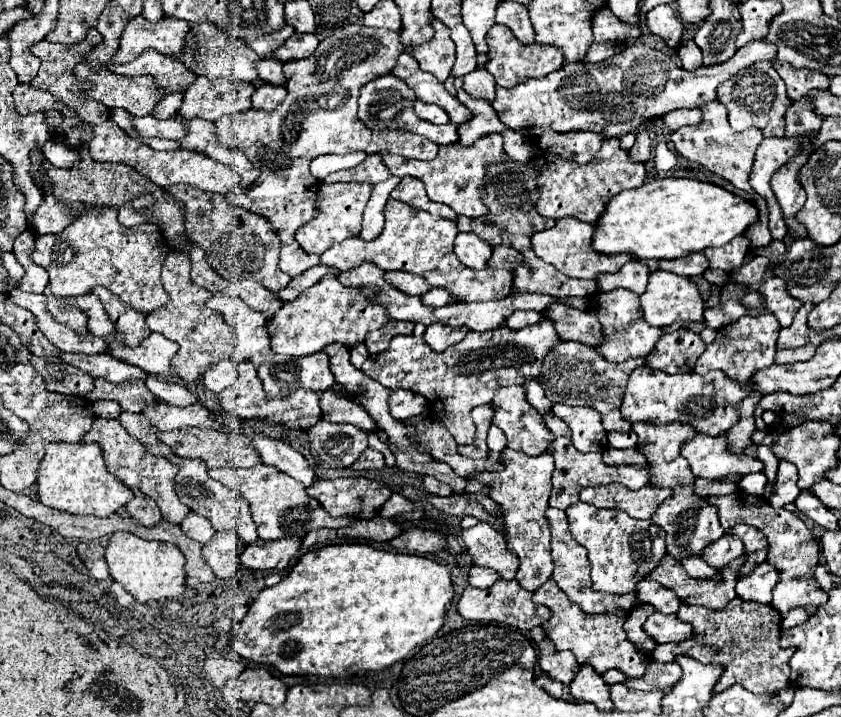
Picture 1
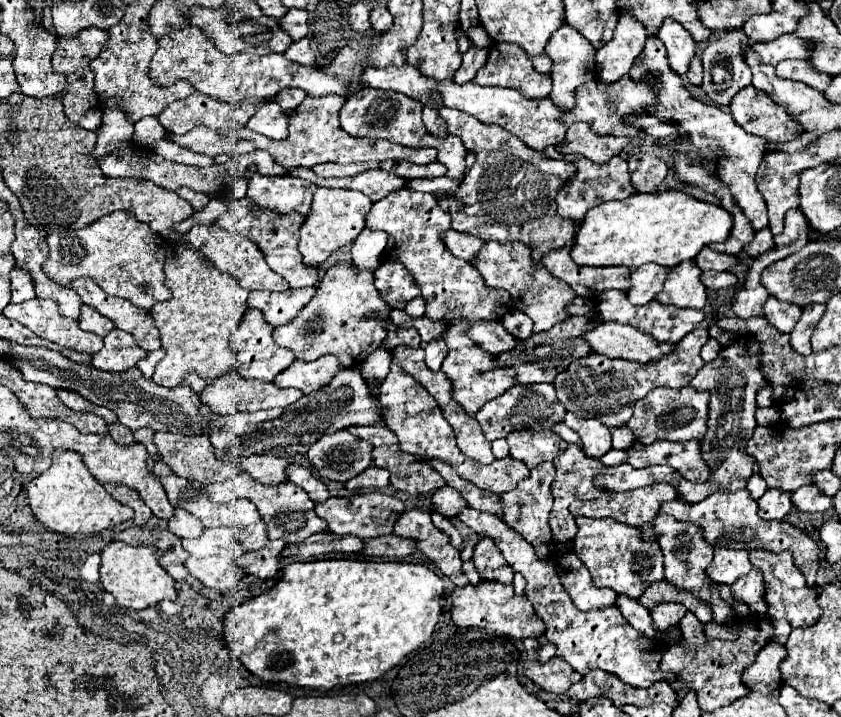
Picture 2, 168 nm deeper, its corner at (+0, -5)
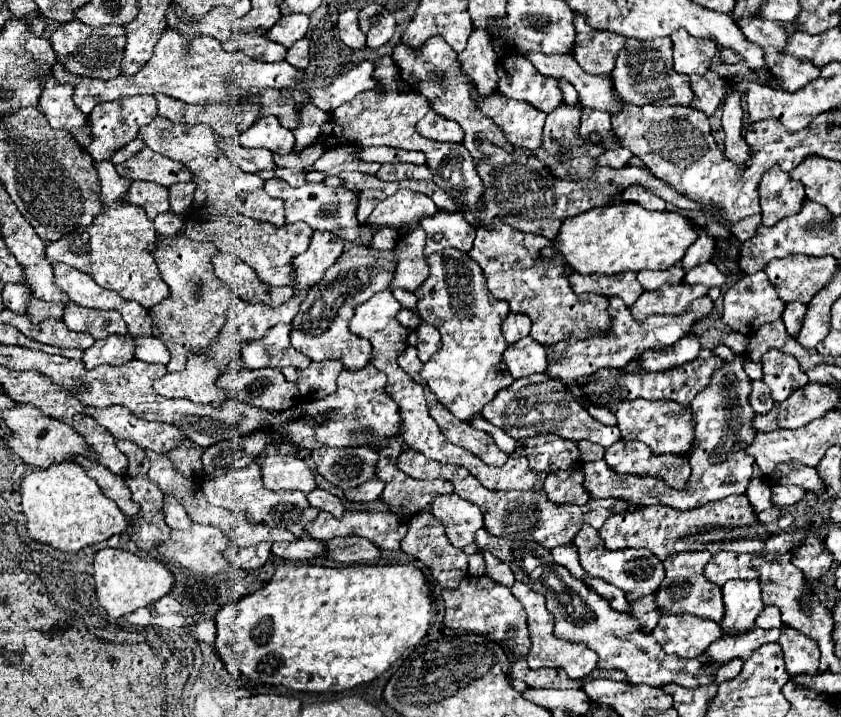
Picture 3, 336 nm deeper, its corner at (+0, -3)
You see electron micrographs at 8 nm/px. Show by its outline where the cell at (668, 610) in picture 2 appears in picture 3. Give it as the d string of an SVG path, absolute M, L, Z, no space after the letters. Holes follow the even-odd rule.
M660 616L658 626L652 630L652 636L668 654L696 658L702 656L708 646L720 636L728 636L734 632L724 630L720 624L712 620L700 620L696 616Z

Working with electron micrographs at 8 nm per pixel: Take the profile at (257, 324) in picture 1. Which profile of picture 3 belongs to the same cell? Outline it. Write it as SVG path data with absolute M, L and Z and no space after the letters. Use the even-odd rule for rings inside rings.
M278 324L268 330L268 336L248 342L242 348L242 362L246 368L276 368L286 366L306 368L310 364L308 356L296 352L290 346L290 324Z

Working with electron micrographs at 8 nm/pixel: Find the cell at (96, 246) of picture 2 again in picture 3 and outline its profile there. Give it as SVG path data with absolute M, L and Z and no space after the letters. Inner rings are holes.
M98 160L94 162L94 168L100 178L102 202L106 204L106 212L96 216L90 226L80 226L60 240L50 242L46 246L46 258L64 262L80 272L90 274L98 286L106 290L116 290L122 298L136 300L148 310L170 296L168 284L162 280L152 256L158 238L154 224L146 218L144 208L120 202L130 182L118 176L110 160Z

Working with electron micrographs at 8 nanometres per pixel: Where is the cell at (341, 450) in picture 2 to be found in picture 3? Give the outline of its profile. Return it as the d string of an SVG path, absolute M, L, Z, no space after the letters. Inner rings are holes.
M316 448L312 450L316 470L334 486L354 488L376 474L378 452L374 448Z

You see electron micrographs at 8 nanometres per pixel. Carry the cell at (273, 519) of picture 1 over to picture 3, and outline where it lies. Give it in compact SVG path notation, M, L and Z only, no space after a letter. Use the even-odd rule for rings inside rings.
M254 462L246 468L238 470L228 470L224 476L206 480L200 484L200 490L204 498L212 506L220 508L230 508L230 510L244 510L252 522L262 522L266 526L278 526L286 528L294 536L302 536L308 528L308 524L318 516L318 508L312 508L306 500L304 492L272 492L264 488L262 478L260 478L260 466Z

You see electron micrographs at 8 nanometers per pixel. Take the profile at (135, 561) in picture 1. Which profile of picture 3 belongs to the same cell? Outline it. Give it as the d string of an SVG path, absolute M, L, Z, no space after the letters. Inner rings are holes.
M104 548L96 552L92 568L94 568L98 602L114 618L130 614L136 608L150 606L152 602L166 596L174 584L172 572L166 566L162 566L158 560L144 560L142 556L122 548Z

